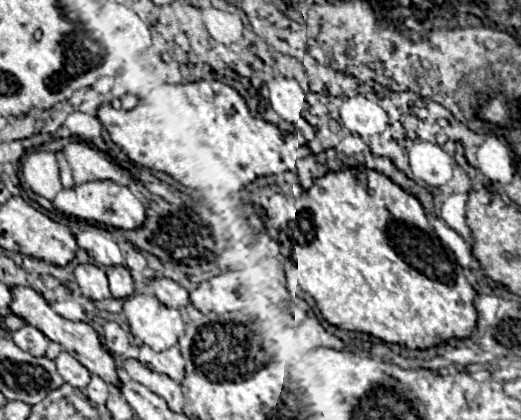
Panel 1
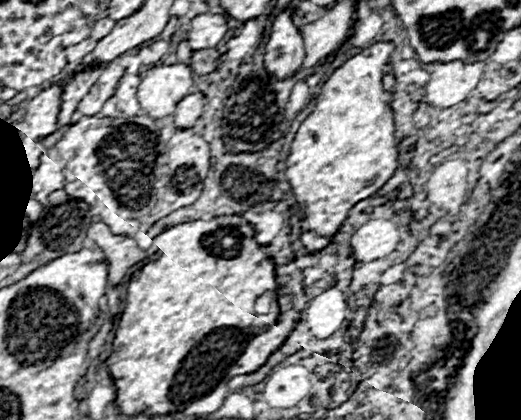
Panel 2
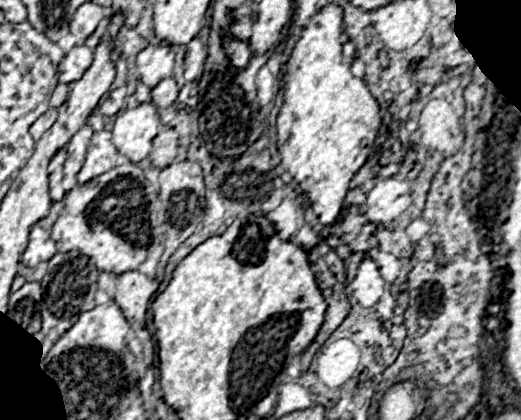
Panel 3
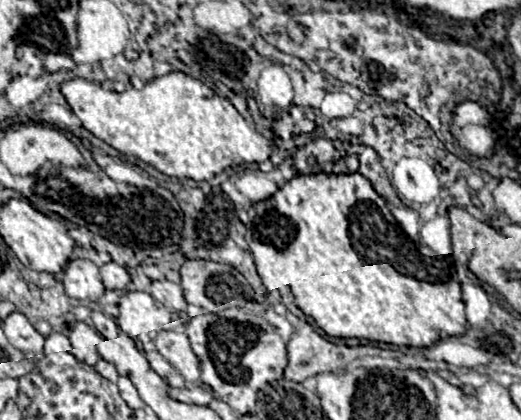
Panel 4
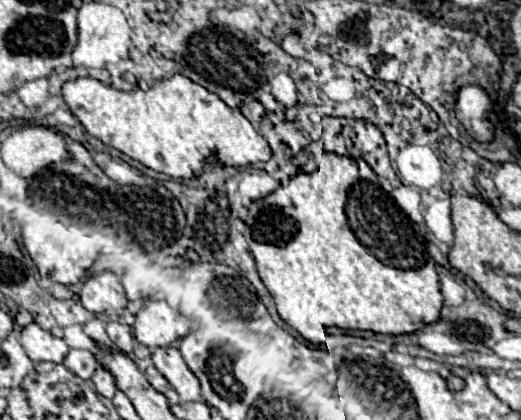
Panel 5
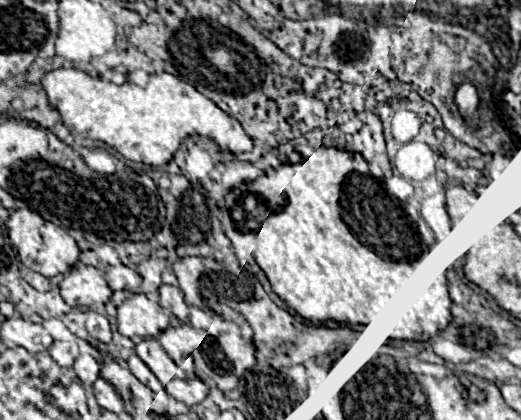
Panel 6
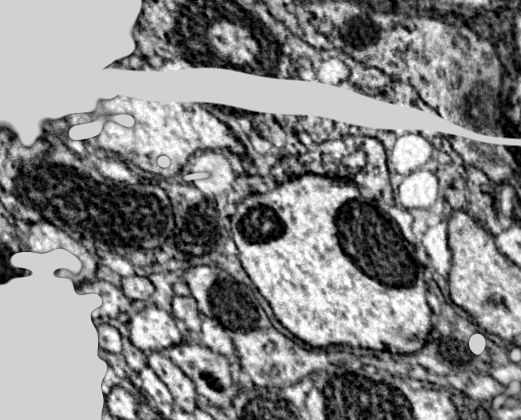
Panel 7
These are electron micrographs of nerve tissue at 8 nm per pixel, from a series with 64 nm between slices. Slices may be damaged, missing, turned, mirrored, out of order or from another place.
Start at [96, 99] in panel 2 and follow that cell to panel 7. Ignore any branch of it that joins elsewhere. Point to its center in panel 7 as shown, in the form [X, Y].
[153, 387]

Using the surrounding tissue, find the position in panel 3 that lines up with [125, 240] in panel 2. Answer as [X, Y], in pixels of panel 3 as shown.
[134, 282]

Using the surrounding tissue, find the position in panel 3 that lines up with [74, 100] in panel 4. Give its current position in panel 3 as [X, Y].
[322, 11]

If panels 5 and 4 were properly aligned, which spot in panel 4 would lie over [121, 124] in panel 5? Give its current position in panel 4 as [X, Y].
[113, 121]

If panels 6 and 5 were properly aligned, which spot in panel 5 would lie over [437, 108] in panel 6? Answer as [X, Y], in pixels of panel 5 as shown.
[439, 115]

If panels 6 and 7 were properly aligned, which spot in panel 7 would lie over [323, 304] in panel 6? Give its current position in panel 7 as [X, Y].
[327, 332]

